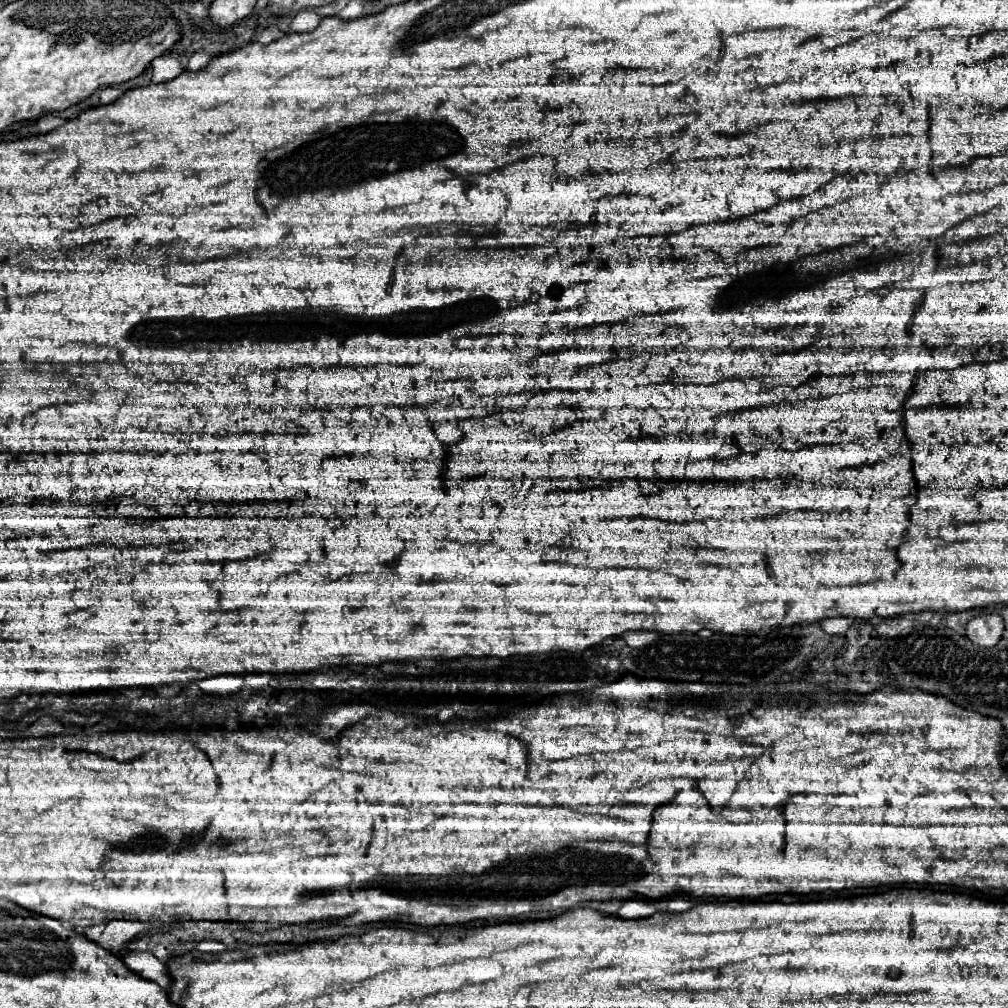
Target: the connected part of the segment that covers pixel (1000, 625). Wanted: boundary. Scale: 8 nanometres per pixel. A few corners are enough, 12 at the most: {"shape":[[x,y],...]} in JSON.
{"shape":[[980,614],[966,626],[966,638],[982,648],[996,646],[1004,622]]}

